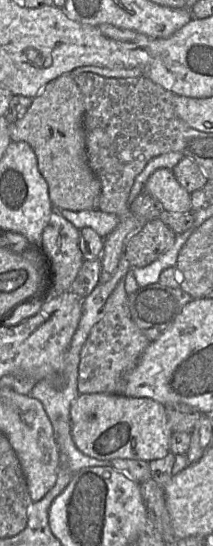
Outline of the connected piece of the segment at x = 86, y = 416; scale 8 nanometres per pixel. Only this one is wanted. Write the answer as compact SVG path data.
M80 394L70 409L71 432L76 447L98 460L116 458L150 462L170 452L172 430L165 405L151 398L127 397L121 394Z

